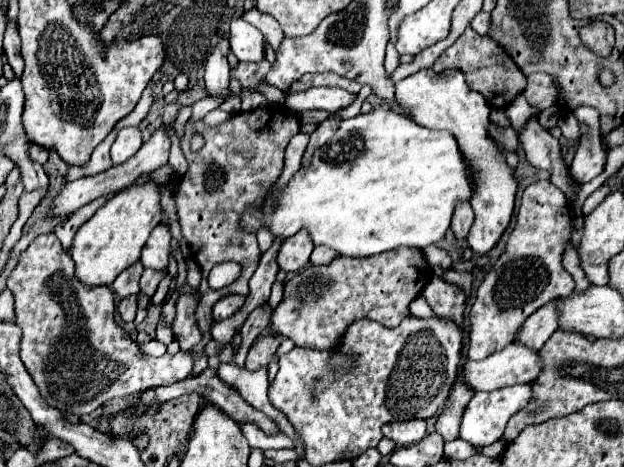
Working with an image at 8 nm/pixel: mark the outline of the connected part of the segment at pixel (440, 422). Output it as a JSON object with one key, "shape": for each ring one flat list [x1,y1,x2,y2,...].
{"shape":[[461,378,459,382,455,384,455,390,451,392,443,412,439,414,437,418,437,432,441,434,441,438,447,442,447,440,455,440,457,438,457,432,459,432,459,424,461,424,461,412,465,410,465,404,473,398,473,392,469,392,469,388,465,388,465,384,461,384]]}

